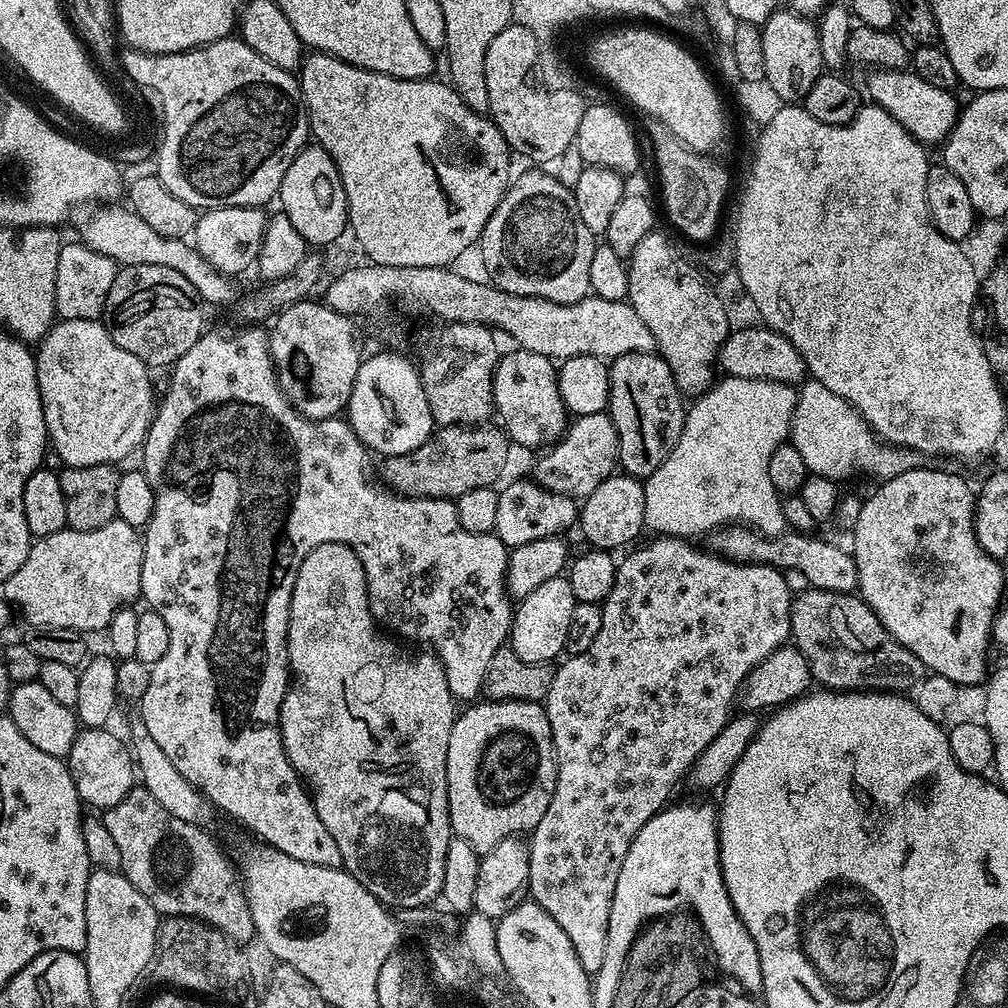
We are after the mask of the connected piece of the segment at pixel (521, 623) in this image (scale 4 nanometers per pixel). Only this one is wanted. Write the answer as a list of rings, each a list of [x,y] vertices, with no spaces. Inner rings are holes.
[[[561,574],[542,583],[515,605],[510,647],[516,651],[518,658],[522,658],[522,662],[546,664],[555,661],[555,656],[564,652],[566,630],[570,626],[570,614],[576,603],[567,575]]]

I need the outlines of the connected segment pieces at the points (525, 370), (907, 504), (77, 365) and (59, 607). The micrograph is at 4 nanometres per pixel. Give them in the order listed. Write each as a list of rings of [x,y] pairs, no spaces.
[[[517,347],[515,351],[505,351],[492,373],[494,412],[497,417],[500,415],[499,423],[513,445],[540,450],[563,437],[570,423],[570,413],[558,390],[557,365],[549,357],[525,348]]]
[[[917,466],[906,470],[906,474],[898,474],[898,478],[890,478],[879,485],[880,488],[867,501],[861,503],[858,514],[852,529],[852,546],[850,553],[856,561],[858,595],[864,603],[874,610],[874,614],[882,622],[882,626],[899,644],[906,650],[910,650],[916,655],[917,661],[929,673],[952,679],[960,685],[978,684],[983,685],[989,675],[988,668],[988,644],[993,643],[992,623],[996,617],[998,609],[1001,607],[1000,599],[1004,596],[1004,572],[1001,561],[995,560],[982,546],[976,537],[976,502],[974,499],[974,488],[971,488],[960,476],[955,476],[952,472],[943,472],[940,468],[923,468]]]
[[[60,320],[53,325],[51,331],[44,336],[39,343],[36,358],[36,377],[40,387],[40,397],[42,398],[42,410],[44,411],[44,421],[48,427],[48,438],[51,451],[57,452],[70,468],[81,468],[82,466],[98,466],[99,464],[119,465],[119,460],[124,460],[132,451],[139,449],[144,443],[144,437],[148,434],[148,428],[152,424],[154,415],[154,400],[152,404],[152,380],[148,377],[148,368],[141,357],[132,353],[131,347],[119,344],[100,320]]]
[[[119,518],[106,522],[106,526],[98,526],[98,530],[74,530],[73,528],[65,526],[61,532],[55,532],[49,536],[39,537],[39,539],[33,543],[32,549],[28,552],[26,562],[22,562],[22,566],[18,566],[18,570],[14,570],[14,574],[10,574],[10,578],[6,578],[6,582],[2,585],[2,596],[3,599],[7,600],[9,605],[19,613],[19,615],[20,612],[24,615],[25,625],[33,628],[58,626],[59,628],[72,628],[76,632],[91,634],[91,632],[98,631],[99,628],[100,631],[107,629],[113,614],[120,608],[131,605],[133,603],[132,599],[137,599],[137,597],[140,596],[143,557],[144,541],[141,533]]]

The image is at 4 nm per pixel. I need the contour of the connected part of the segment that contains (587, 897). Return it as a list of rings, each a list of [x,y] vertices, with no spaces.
[[[657,535],[649,544],[641,548],[633,547],[627,553],[629,556],[617,563],[614,590],[610,590],[602,605],[602,631],[598,633],[598,638],[594,638],[590,650],[577,656],[568,656],[565,664],[555,669],[554,682],[550,684],[548,696],[542,702],[552,727],[552,741],[556,751],[556,785],[554,798],[550,798],[546,814],[542,814],[542,822],[538,822],[538,826],[530,833],[528,890],[534,903],[542,906],[542,910],[546,910],[546,914],[550,914],[550,918],[562,926],[566,938],[570,938],[570,946],[574,946],[574,954],[578,954],[578,962],[582,962],[582,970],[590,974],[602,970],[602,961],[606,959],[614,886],[618,886],[618,874],[622,870],[622,861],[626,859],[626,850],[630,850],[630,842],[634,842],[634,834],[638,834],[638,830],[642,830],[642,826],[646,826],[646,822],[650,822],[650,818],[657,816],[661,808],[669,803],[668,795],[675,790],[676,783],[687,777],[692,771],[692,763],[699,758],[702,750],[706,750],[706,746],[710,746],[710,742],[722,734],[734,715],[732,704],[734,708],[749,674],[767,656],[774,654],[774,650],[785,647],[792,634],[790,614],[794,592],[788,589],[789,577],[783,571],[766,564],[728,560],[711,550],[703,548],[703,552],[692,544],[695,543],[678,536]]]

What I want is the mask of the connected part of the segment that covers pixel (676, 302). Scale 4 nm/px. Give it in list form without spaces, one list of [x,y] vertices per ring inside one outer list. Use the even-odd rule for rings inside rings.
[[[654,230],[634,246],[628,266],[628,299],[634,310],[638,312],[656,343],[655,351],[672,367],[674,382],[685,397],[695,398],[704,395],[714,383],[712,367],[717,367],[717,356],[720,348],[726,342],[730,333],[730,312],[722,301],[716,297],[716,292],[704,280],[688,273],[688,264],[676,253],[676,248],[660,233]]]

